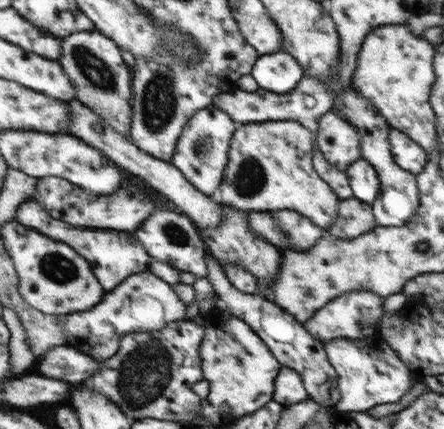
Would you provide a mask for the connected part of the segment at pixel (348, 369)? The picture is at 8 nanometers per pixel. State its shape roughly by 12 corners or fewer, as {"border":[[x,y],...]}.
{"border":[[324,344],[338,375],[335,412],[396,403],[409,367],[388,344]]}

